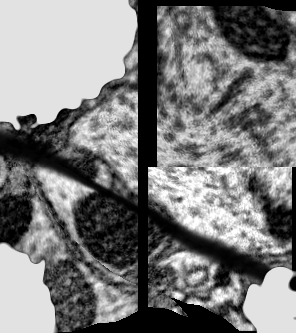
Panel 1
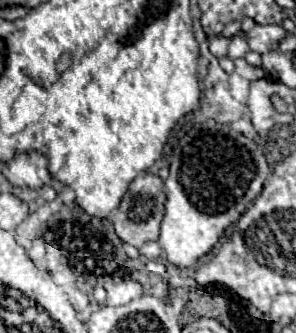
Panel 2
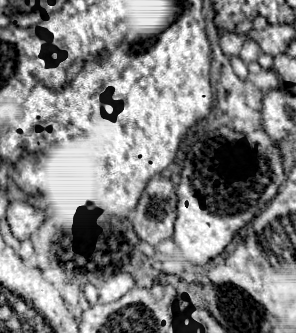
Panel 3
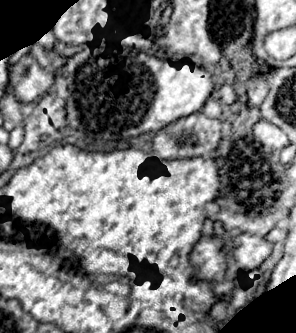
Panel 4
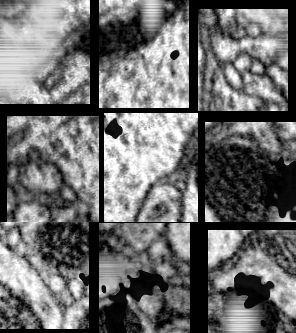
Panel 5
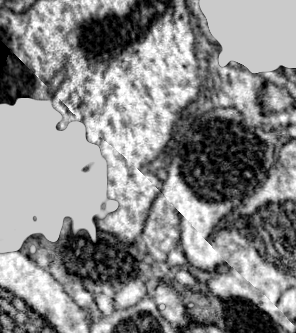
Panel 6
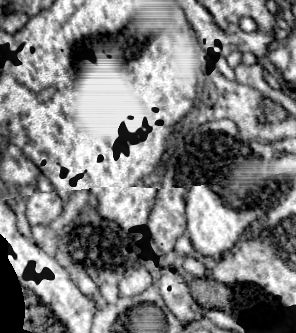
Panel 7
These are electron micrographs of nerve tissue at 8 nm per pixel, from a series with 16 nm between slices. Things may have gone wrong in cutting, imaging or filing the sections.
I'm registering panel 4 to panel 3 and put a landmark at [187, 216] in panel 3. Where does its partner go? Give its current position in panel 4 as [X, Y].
[173, 107]

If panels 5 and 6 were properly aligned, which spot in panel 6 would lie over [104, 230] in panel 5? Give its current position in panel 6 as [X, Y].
[126, 239]

